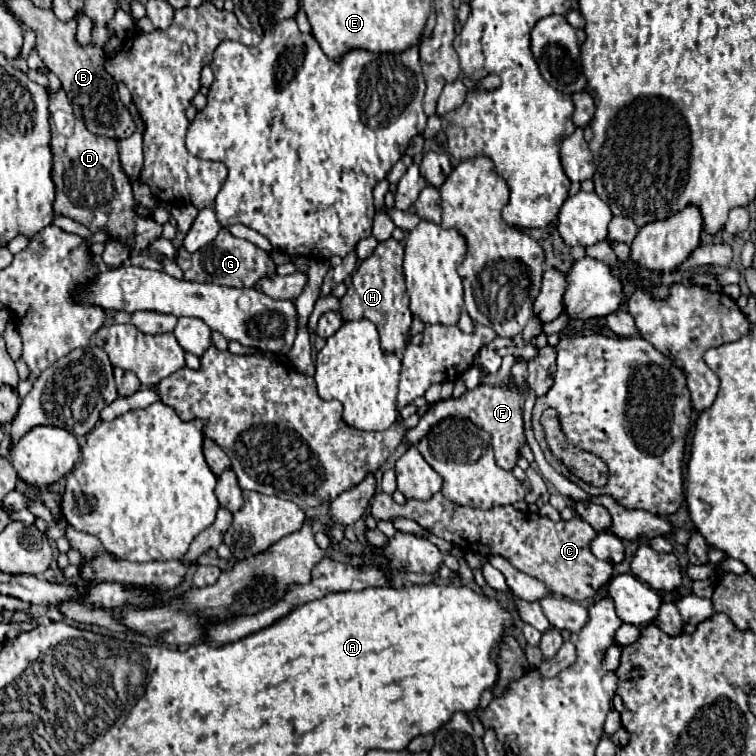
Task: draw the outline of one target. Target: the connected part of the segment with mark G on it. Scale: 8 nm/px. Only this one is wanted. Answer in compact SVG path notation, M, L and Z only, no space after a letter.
M226 228L220 230L220 234L216 236L216 240L212 240L212 244L200 248L200 252L188 254L184 252L184 248L180 248L176 264L182 268L186 280L190 282L204 282L232 288L252 288L260 280L260 276L272 276L276 272L276 264L268 252L260 250L256 244L244 238L230 236Z

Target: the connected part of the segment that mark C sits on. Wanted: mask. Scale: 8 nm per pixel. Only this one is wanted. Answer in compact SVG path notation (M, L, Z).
M378 492L372 498L370 514L376 520L394 520L398 516L410 518L428 532L436 534L438 538L444 538L450 544L458 546L462 552L468 552L470 548L472 554L502 556L516 570L544 582L552 594L576 602L594 598L596 592L612 578L612 564L606 560L598 560L590 552L592 528L586 526L582 520L552 522L546 516L534 512L522 512L514 506L494 506L490 510L480 510L450 502L448 498L442 496L442 492L434 494L432 500L428 502L406 500L404 506L396 504L392 496Z

